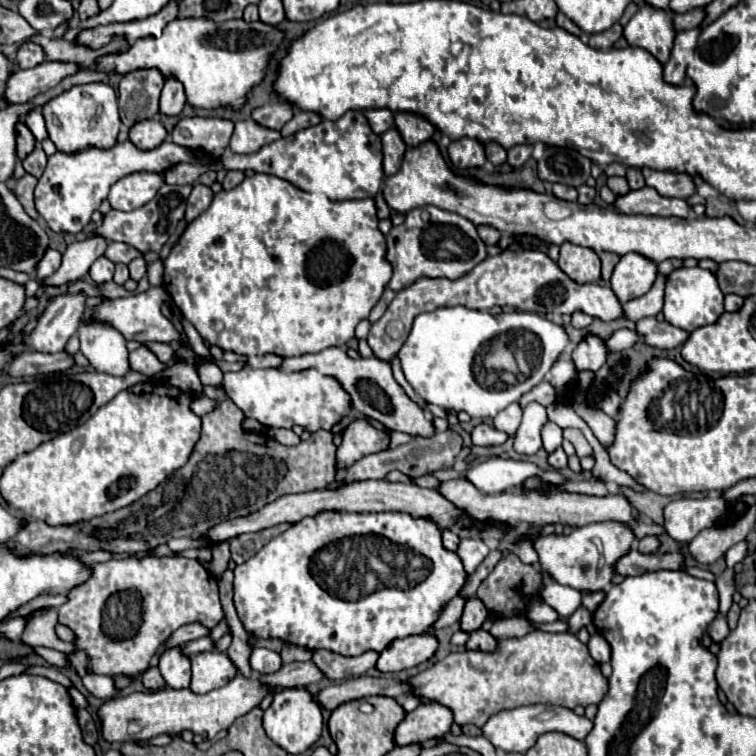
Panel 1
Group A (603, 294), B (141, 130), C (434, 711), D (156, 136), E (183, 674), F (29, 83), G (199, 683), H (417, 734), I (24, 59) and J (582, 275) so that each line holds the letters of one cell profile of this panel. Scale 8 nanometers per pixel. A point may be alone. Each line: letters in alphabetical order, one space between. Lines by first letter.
A
B D
C H
E
F
G
I
J

